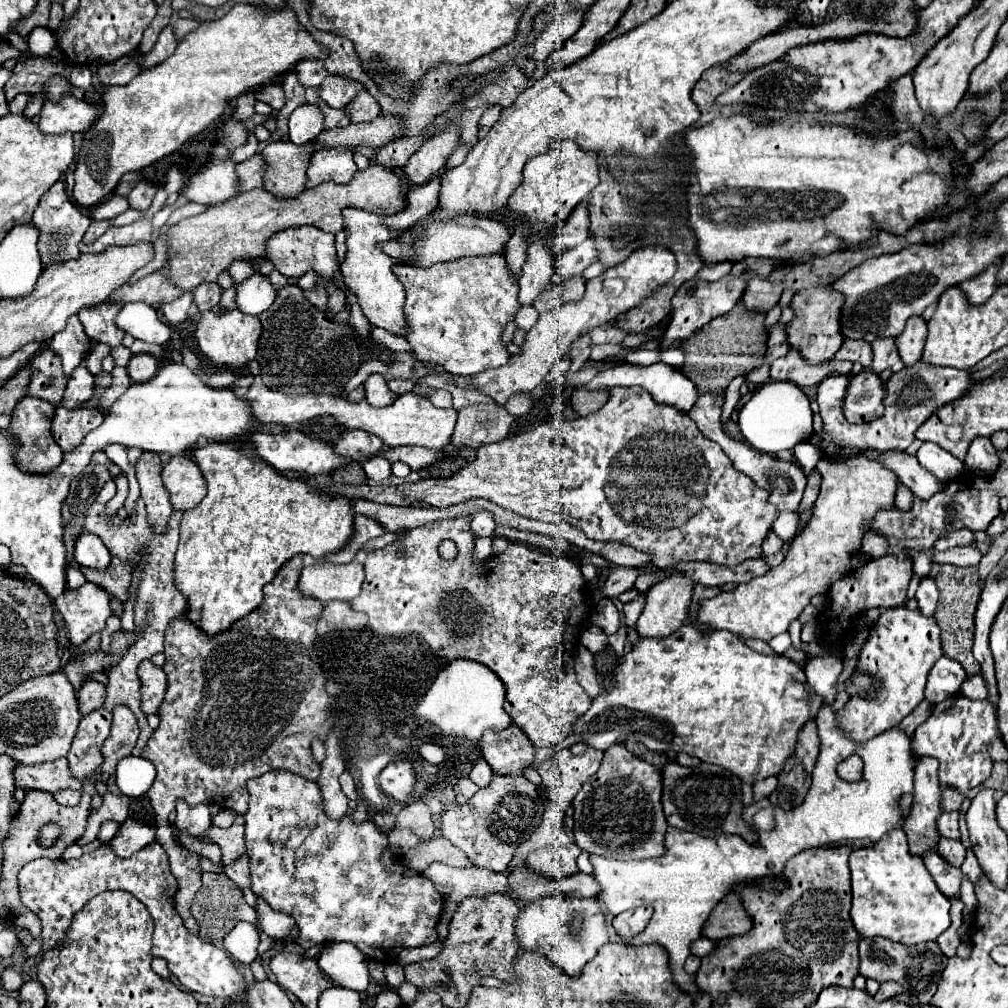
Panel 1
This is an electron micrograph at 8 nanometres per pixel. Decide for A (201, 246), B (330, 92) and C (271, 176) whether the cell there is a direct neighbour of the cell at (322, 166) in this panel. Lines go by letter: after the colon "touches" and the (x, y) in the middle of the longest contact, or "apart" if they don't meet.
A: touches (331, 182)
B: apart
C: touches (307, 169)

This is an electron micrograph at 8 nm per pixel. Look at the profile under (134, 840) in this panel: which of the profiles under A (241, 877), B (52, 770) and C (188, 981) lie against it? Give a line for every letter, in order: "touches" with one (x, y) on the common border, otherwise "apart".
A: apart
B: apart
C: touches (132, 854)

